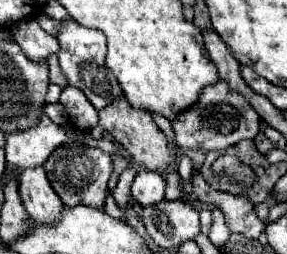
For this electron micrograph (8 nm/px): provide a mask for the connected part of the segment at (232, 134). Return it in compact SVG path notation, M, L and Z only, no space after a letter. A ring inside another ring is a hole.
M218 81L216 85L206 87L200 95L200 101L192 109L178 115L178 119L172 121L172 127L176 131L178 147L200 149L200 151L220 151L230 145L236 145L242 139L254 139L260 131L260 117L242 95L230 89L226 81Z

